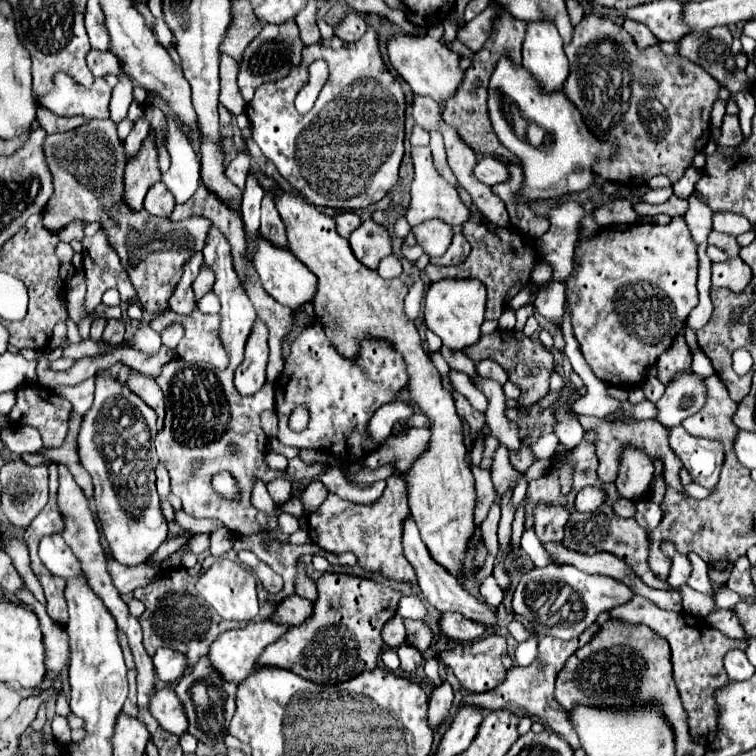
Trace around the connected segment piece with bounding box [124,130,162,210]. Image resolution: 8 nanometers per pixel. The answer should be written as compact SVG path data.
M150 134L144 140L144 148L140 148L140 156L128 164L124 174L124 200L132 210L140 210L148 188L160 180L158 168L158 148L156 148L156 134Z

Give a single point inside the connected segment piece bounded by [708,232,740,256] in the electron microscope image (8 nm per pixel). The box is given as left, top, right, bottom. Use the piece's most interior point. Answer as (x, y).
(727, 243)

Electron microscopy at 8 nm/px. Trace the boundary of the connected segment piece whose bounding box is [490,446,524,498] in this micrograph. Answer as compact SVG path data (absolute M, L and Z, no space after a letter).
M500 446L494 454L494 462L492 462L492 482L496 486L498 496L502 498L506 492L510 492L522 478L524 474L516 472L510 462L508 462L508 454L506 454L506 446Z

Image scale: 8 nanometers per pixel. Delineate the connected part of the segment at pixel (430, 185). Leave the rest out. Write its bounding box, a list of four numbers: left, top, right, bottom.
[406,146,472,228]

